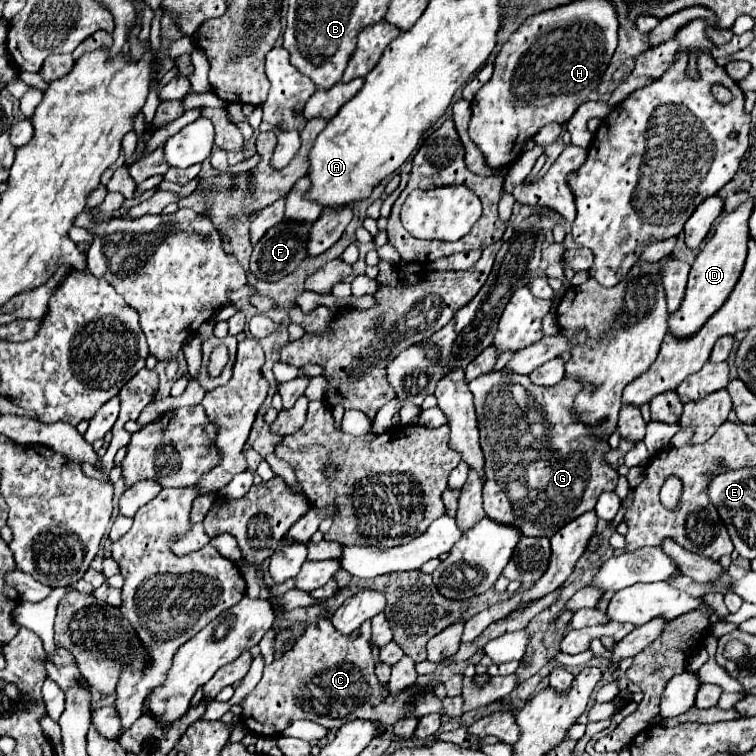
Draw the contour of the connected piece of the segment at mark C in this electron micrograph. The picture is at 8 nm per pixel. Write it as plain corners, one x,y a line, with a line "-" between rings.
327,619
311,623
305,635
293,645
293,649
289,649
287,653
283,653
281,659
275,659
271,665
265,667
257,687
241,703
241,717
245,727
253,733
269,737
279,735
297,719
309,719
327,729
337,729
341,725
341,719
357,717
379,719
385,725
393,725
407,713
405,707
411,707
411,711
419,717
443,709
449,717
463,715
461,695
443,699
429,691
421,695
421,691
417,691
421,689
419,683
411,685
401,695
389,695
387,699
383,699
385,687
373,673
373,657
367,637
371,637
371,619
367,619
357,631
349,635
339,633

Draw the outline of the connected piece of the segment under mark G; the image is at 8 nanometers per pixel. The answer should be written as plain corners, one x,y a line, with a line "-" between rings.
489,371
469,383
475,397
475,411
481,431
481,447
485,455
485,487
483,501
485,513
501,523
517,523
523,535
553,537
565,523
573,521
583,511
595,509
595,503
603,491
617,487
619,473
605,461
605,453
611,449
607,439
597,437
593,427
579,421
575,413
575,397
585,389
585,383
575,377
565,377
553,387
535,385
529,375
515,375
501,371

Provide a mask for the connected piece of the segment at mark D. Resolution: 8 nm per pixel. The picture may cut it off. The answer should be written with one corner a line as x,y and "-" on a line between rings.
755,197
741,203
735,211
725,215
723,221
717,225
715,235
707,241
703,251
697,255
689,273
685,299
681,307
669,317
669,331
673,331
673,335
681,335
681,337
693,335
693,331
697,331
697,327
701,327
701,323
705,323
705,319
709,319
709,315
713,315
733,291
747,257
749,217
753,211
753,203
755,203

